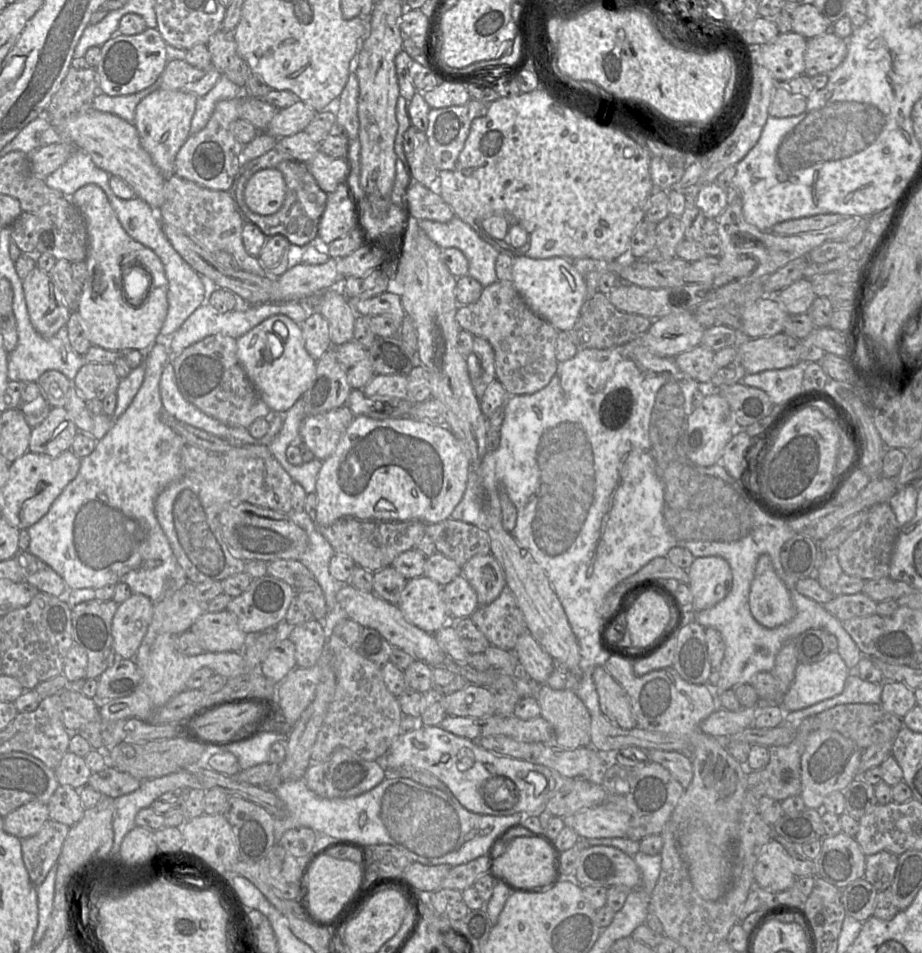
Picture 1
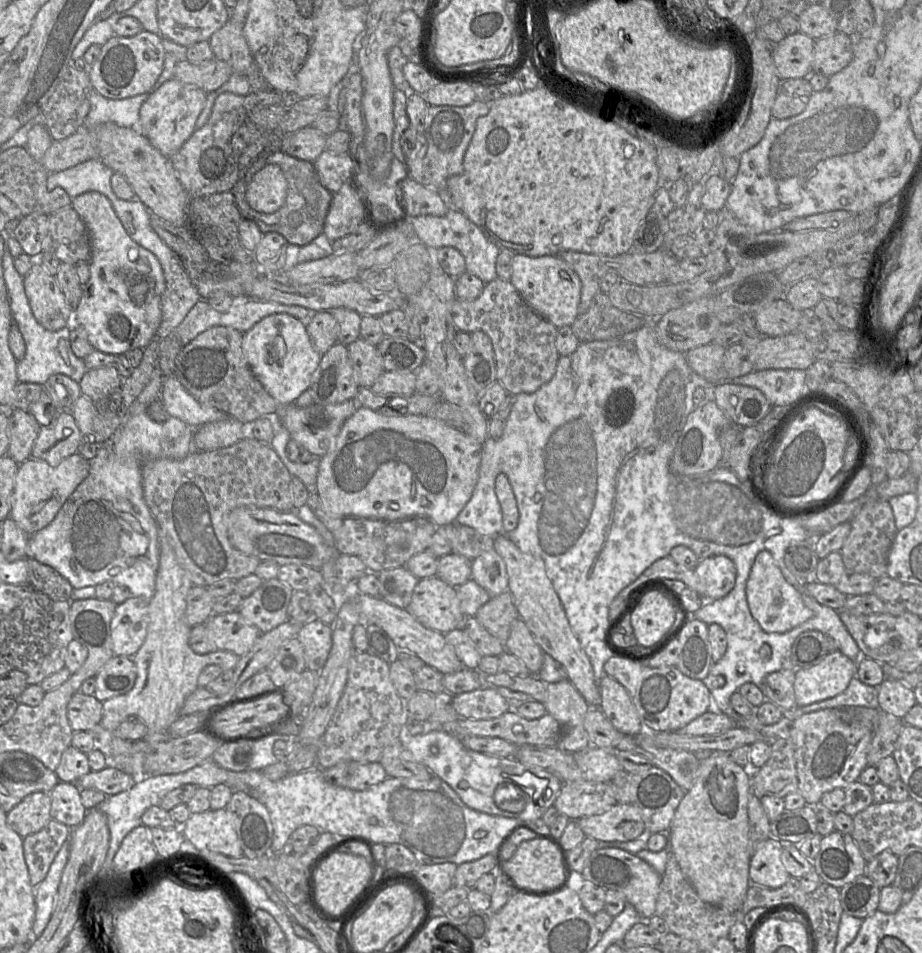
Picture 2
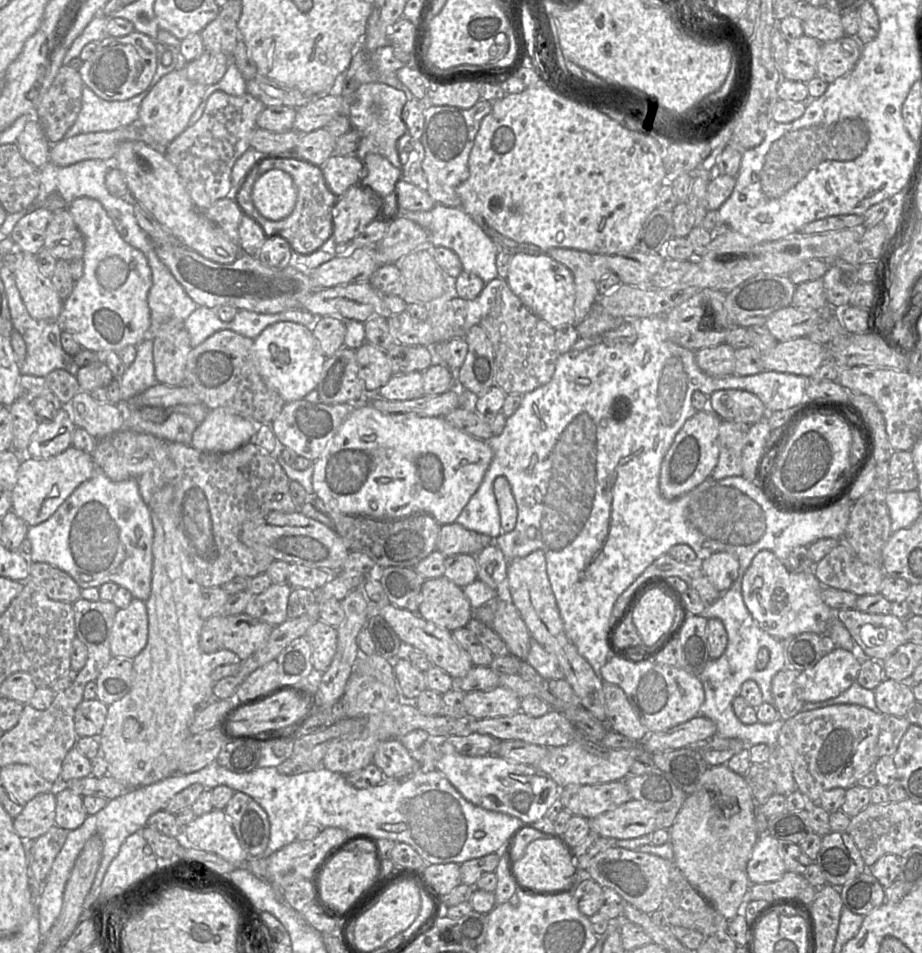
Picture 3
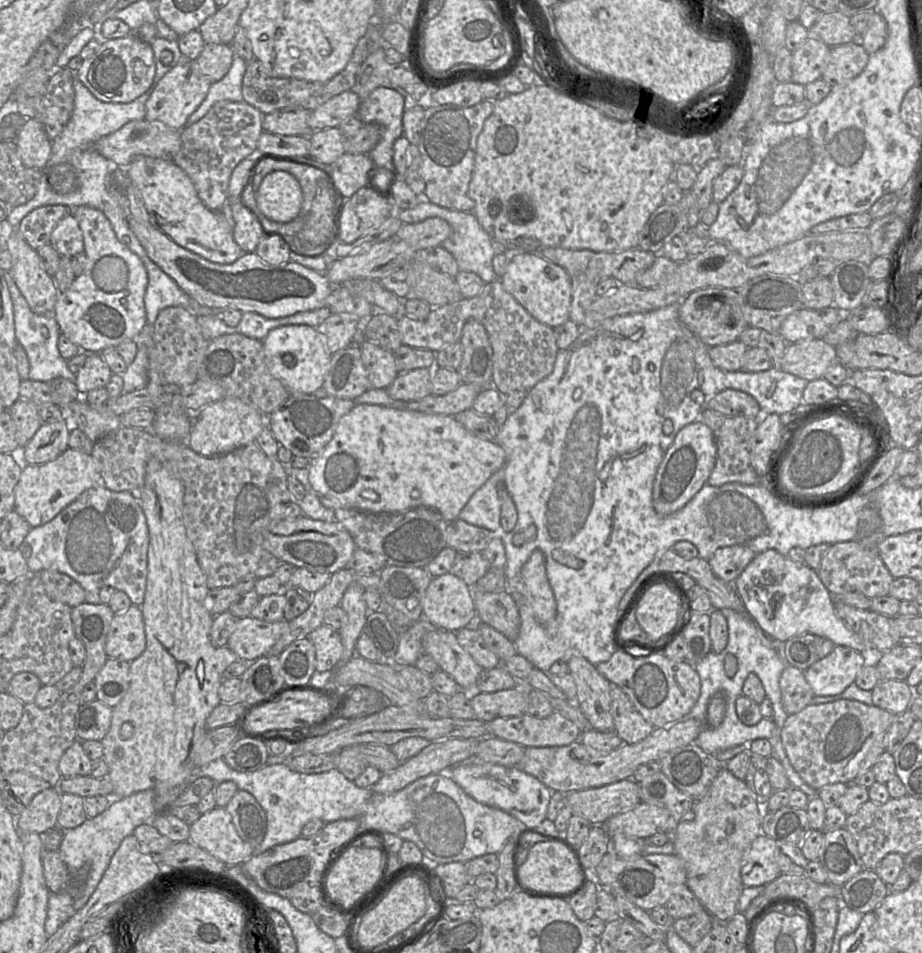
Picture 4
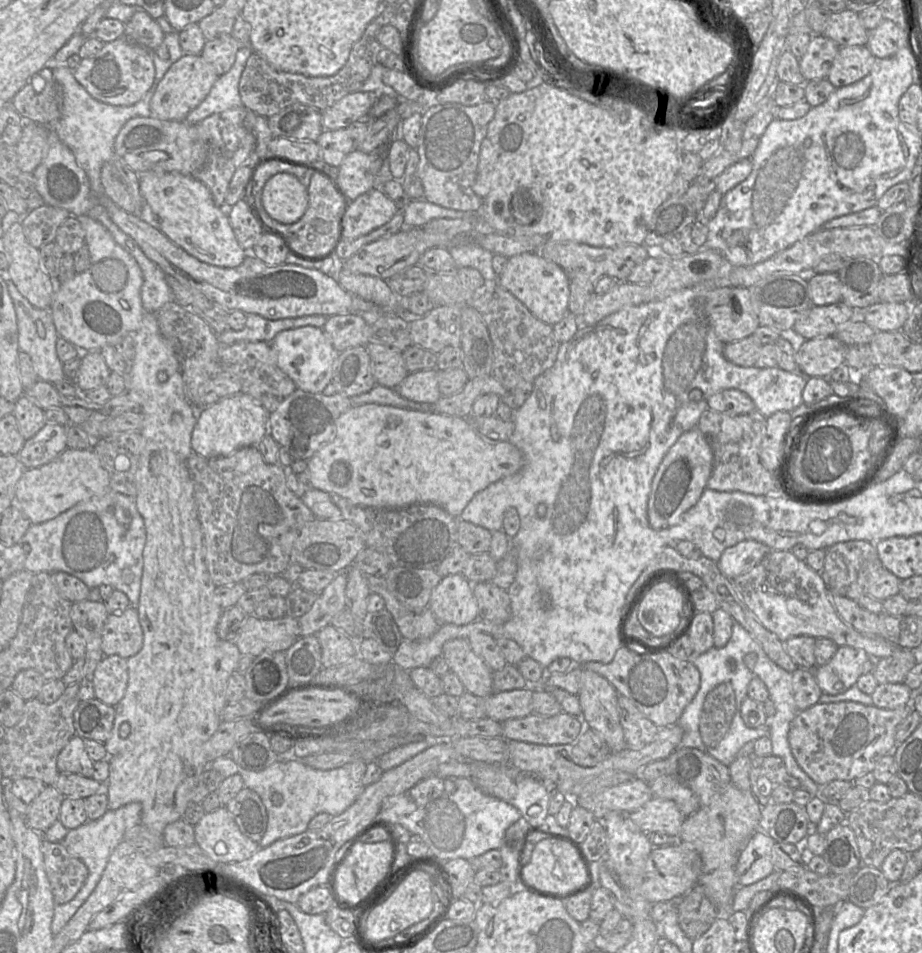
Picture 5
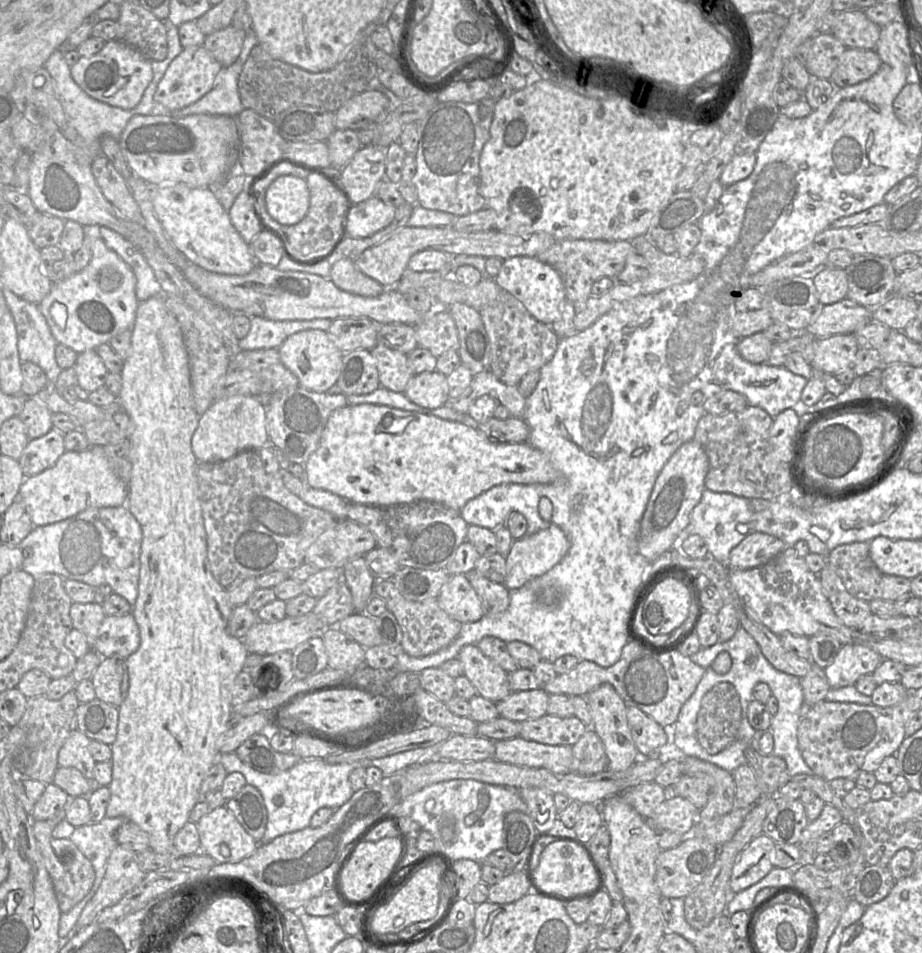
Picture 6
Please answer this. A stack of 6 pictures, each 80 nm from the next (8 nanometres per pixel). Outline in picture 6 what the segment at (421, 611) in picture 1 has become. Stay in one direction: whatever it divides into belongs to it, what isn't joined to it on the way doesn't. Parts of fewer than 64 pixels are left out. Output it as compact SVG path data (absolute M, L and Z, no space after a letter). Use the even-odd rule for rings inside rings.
M464 574L451 575L436 599L442 610L462 624L484 616L481 601Z

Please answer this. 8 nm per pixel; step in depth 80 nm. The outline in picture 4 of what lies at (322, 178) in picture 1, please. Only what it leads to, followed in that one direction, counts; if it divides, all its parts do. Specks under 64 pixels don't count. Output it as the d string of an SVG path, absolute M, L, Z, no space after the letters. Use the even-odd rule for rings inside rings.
M344 153L330 165L330 178L343 199L353 196L359 189L367 187L367 173L374 168L369 154Z

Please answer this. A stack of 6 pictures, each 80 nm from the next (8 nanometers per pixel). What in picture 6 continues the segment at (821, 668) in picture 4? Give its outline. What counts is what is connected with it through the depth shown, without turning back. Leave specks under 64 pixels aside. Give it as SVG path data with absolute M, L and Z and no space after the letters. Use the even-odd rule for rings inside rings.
M858 644L842 645L833 662L823 669L831 689L854 685L865 674L872 674L883 658Z

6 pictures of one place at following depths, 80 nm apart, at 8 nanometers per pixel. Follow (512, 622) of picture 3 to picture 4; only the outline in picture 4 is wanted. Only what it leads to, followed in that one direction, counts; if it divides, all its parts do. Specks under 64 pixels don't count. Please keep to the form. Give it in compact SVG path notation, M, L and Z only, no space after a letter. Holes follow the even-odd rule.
M474 592L477 621L483 622L509 640L515 641L520 628L517 605L509 592Z

